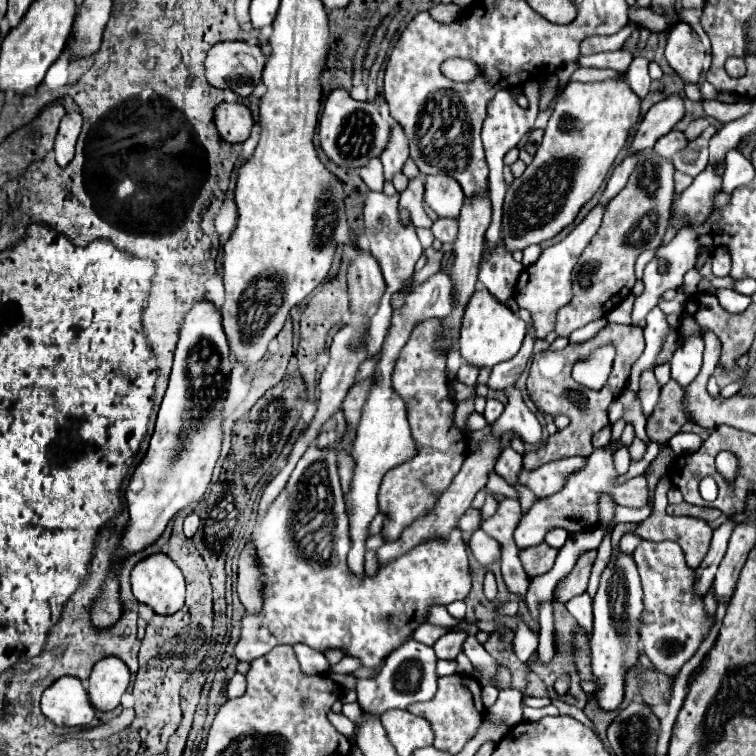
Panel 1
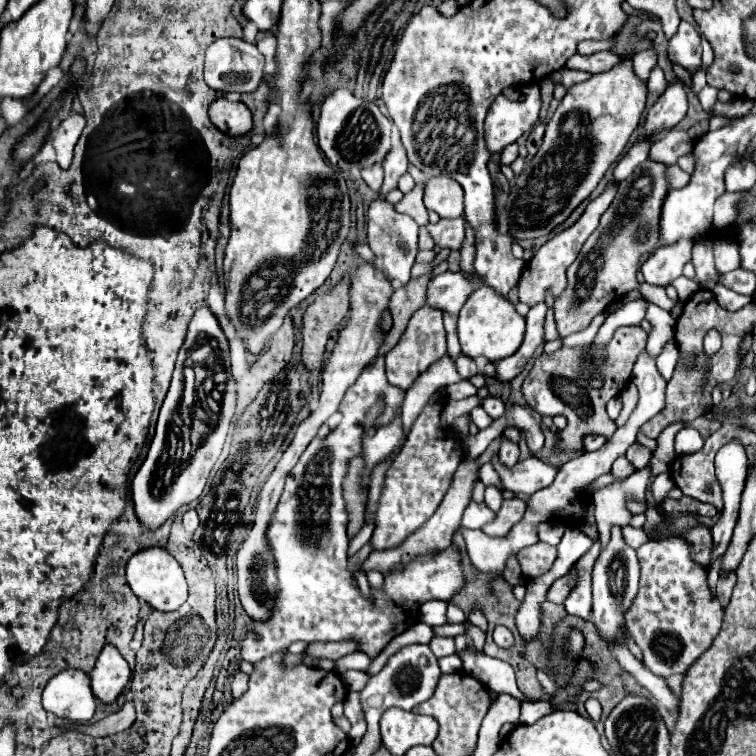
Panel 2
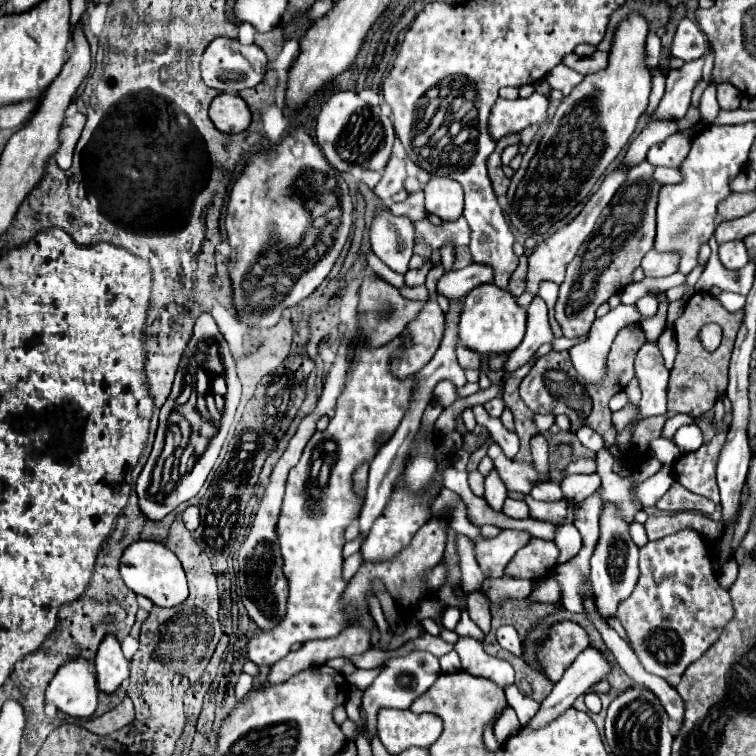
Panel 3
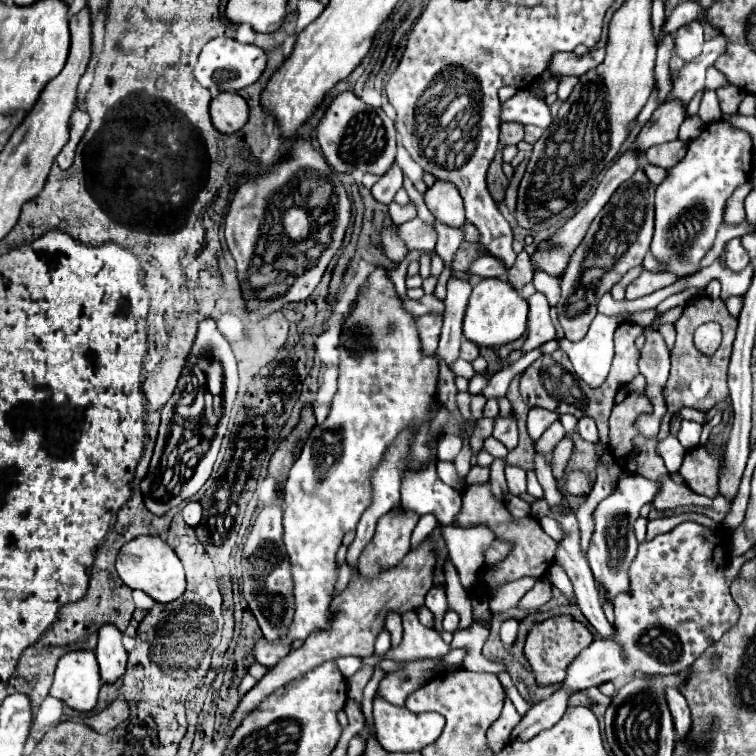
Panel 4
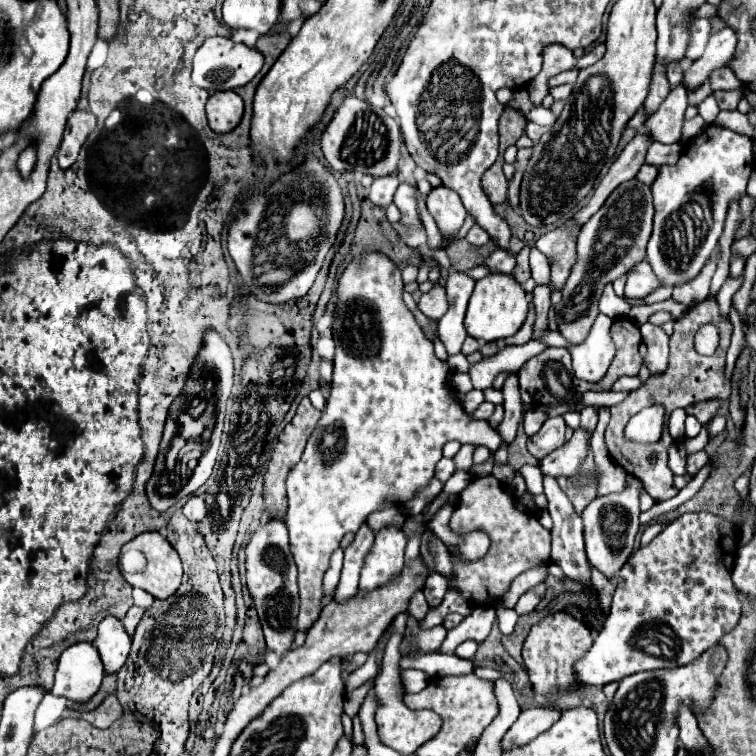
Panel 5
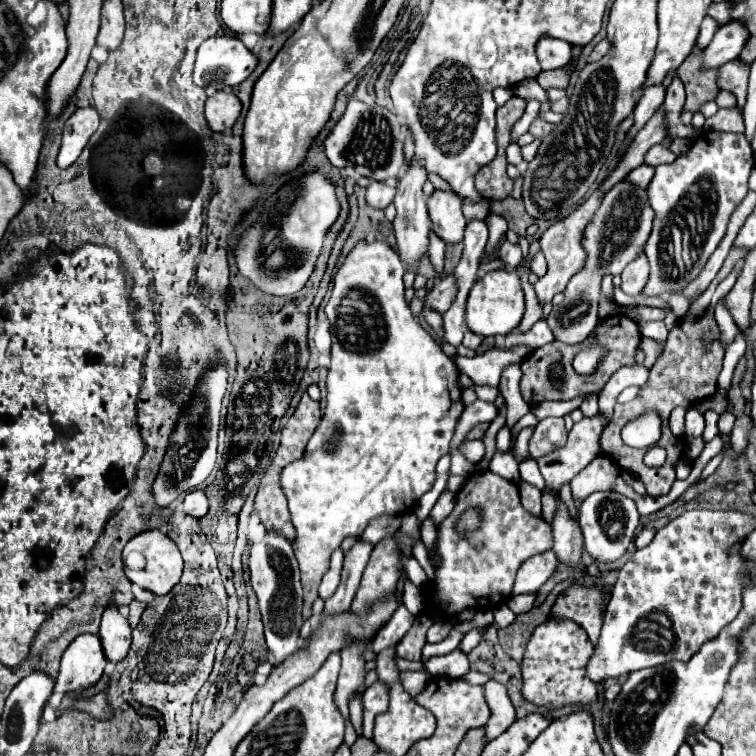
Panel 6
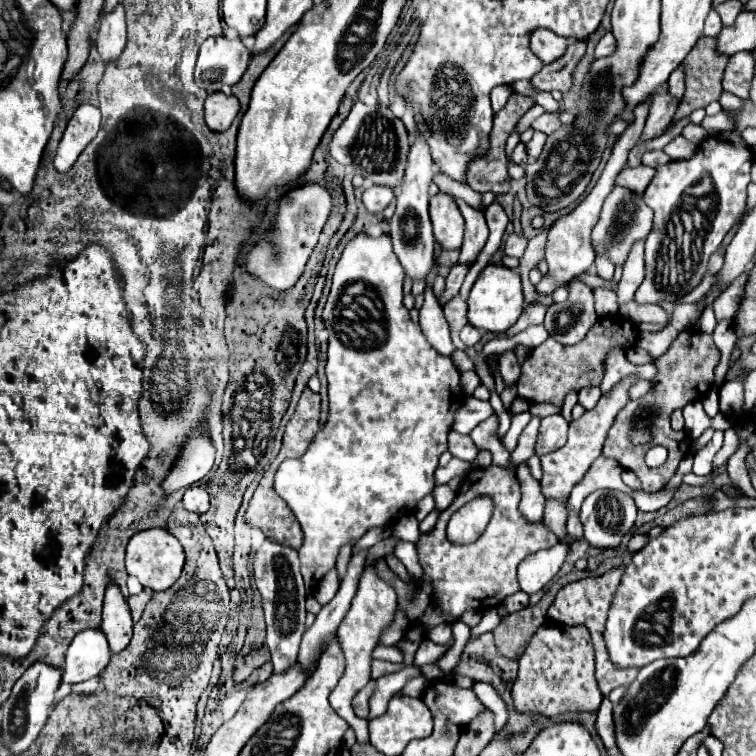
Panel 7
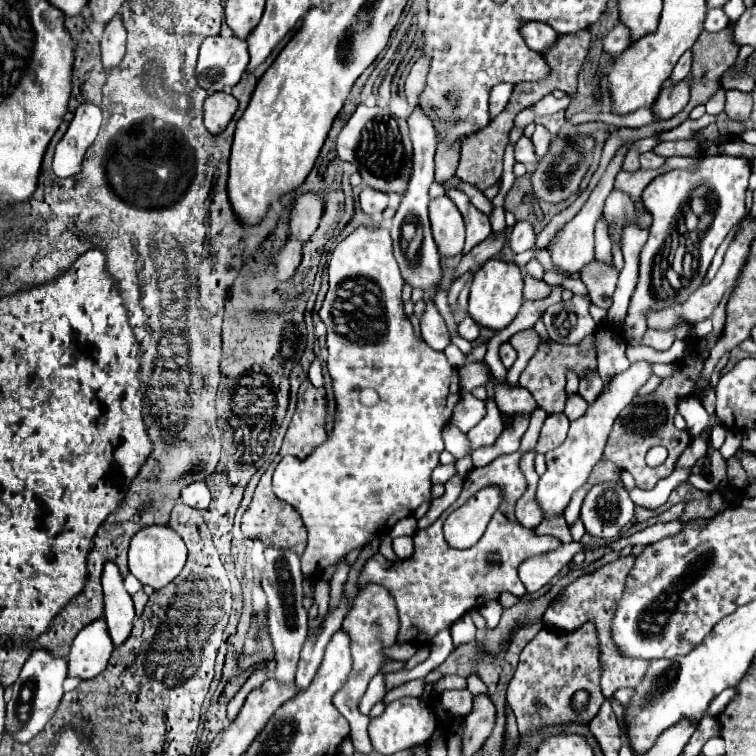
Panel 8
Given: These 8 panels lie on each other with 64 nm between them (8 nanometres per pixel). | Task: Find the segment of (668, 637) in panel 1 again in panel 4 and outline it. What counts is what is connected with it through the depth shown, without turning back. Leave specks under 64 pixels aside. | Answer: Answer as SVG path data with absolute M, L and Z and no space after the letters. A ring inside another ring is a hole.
M682 522L672 532L660 534L654 540L642 542L638 548L638 556L632 562L632 588L624 596L618 596L614 602L614 614L616 614L616 640L594 640L588 648L584 648L568 666L566 678L562 680L562 686L548 696L546 700L540 700L532 706L532 710L520 720L520 724L514 728L510 740L528 740L536 736L538 732L552 728L556 720L560 720L568 708L568 698L578 692L592 686L600 686L610 680L630 680L636 672L642 674L678 674L684 672L694 664L696 658L702 656L702 652L712 646L720 636L736 624L740 610L734 604L730 596L730 586L724 580L724 568L728 564L728 540L722 532L712 532L696 522ZM622 650L626 650L626 660L622 658Z

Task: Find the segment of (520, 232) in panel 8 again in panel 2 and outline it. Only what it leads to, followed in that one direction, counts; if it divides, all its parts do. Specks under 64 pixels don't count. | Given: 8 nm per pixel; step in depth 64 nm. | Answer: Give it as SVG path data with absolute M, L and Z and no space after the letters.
M444 272L432 276L426 286L426 306L446 312L450 316L458 316L466 298L478 288L482 280L474 274L472 280L466 280L460 272Z

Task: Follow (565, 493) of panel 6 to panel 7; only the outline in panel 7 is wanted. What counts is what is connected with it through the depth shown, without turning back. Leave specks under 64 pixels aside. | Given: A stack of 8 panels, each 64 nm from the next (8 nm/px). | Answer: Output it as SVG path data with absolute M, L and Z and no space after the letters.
M568 514L567 531L571 536L574 536L578 539L581 539L583 537L583 526L580 522L578 514Z

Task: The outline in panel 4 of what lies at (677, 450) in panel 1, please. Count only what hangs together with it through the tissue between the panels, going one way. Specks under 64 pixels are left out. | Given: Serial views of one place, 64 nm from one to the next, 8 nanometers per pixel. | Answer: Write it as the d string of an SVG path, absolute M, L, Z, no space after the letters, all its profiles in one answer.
M682 422L680 424L680 432L676 434L676 438L680 440L680 444L686 450L692 450L700 444L700 432L702 432L702 424L698 422Z

